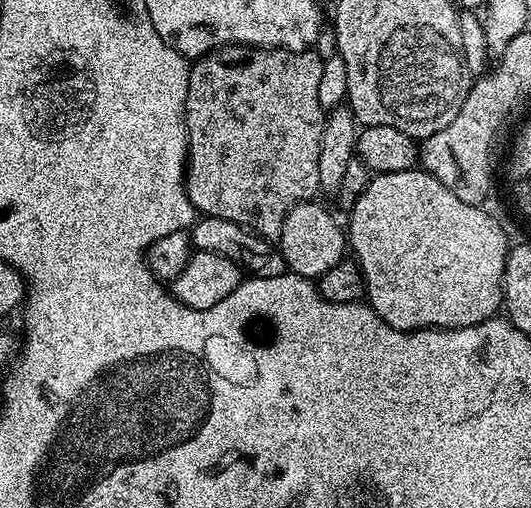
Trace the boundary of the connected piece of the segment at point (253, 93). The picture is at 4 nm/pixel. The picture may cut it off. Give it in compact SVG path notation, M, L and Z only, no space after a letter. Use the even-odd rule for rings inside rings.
M220 46L194 59L189 66L189 92L185 100L185 120L187 121L187 169L185 181L187 195L196 211L209 218L220 218L241 225L252 233L268 240L278 239L282 228L282 220L299 202L305 202L320 193L317 172L318 153L321 152L321 136L325 121L325 108L317 100L317 83L321 80L323 62L315 55L314 49L276 50L261 46Z

